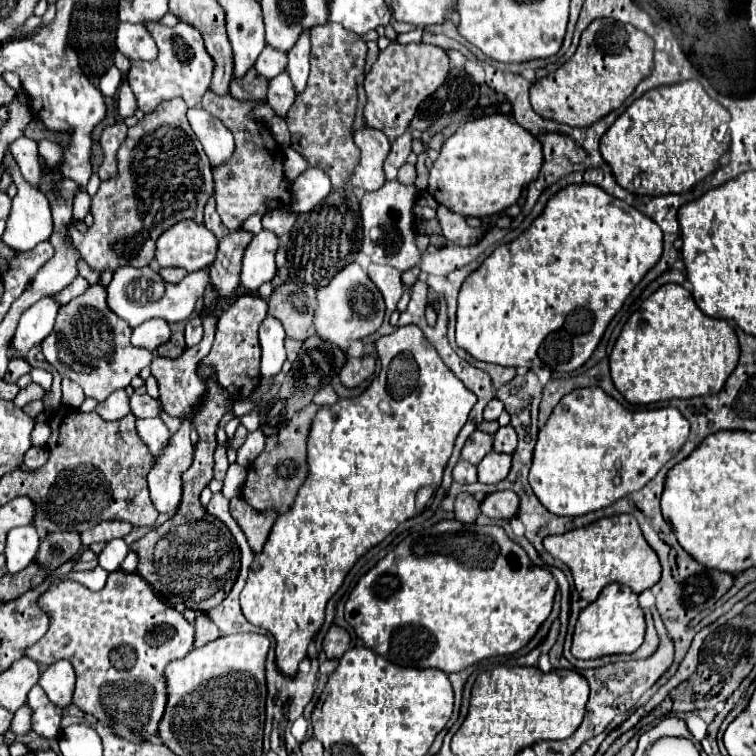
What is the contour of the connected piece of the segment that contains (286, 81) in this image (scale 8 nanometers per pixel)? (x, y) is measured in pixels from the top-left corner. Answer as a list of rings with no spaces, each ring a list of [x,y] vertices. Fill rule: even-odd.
[[[281,72],[277,78],[269,80],[267,104],[275,110],[277,116],[285,116],[293,100],[295,100],[295,90],[287,72]]]

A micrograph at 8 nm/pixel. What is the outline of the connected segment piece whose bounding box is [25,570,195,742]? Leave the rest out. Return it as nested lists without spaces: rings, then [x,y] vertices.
[[[123,570],[111,572],[105,588],[99,592],[91,592],[75,580],[63,580],[41,596],[41,606],[49,612],[49,630],[39,642],[25,650],[25,656],[47,666],[67,658],[77,674],[73,704],[85,714],[95,716],[99,722],[107,722],[115,736],[129,742],[147,742],[149,736],[157,736],[157,726],[167,702],[165,666],[169,660],[183,658],[193,650],[195,626],[173,606],[159,600],[153,588],[139,574]]]

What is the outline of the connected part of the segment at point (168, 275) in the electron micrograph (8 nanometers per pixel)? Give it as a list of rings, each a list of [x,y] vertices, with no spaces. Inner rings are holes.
[[[159,268],[159,274],[165,278],[165,282],[181,282],[187,276],[187,270],[181,268]]]

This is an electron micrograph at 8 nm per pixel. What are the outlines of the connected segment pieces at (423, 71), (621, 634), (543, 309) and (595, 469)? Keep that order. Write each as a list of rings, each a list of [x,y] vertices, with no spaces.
[[[391,42],[385,50],[379,52],[377,62],[365,74],[365,82],[363,82],[367,94],[367,102],[363,108],[365,122],[371,128],[381,130],[393,142],[407,130],[411,118],[417,112],[417,106],[445,82],[449,68],[451,68],[449,58],[445,50],[439,46],[431,46],[423,42],[403,46]]]
[[[609,584],[603,588],[599,598],[581,610],[575,624],[571,654],[581,660],[601,658],[609,654],[631,654],[643,644],[645,616],[637,602],[637,594],[623,584]]]
[[[569,184],[563,190],[559,190],[555,196],[549,198],[541,216],[537,220],[533,220],[533,224],[519,238],[515,238],[507,246],[499,246],[489,258],[485,258],[485,262],[473,274],[469,274],[469,278],[465,278],[461,292],[459,292],[459,306],[457,306],[457,344],[461,348],[465,348],[473,358],[483,360],[483,362],[491,362],[491,364],[515,366],[515,368],[517,366],[527,366],[527,368],[545,366],[551,372],[559,372],[559,374],[573,372],[589,360],[589,356],[593,354],[595,346],[599,344],[607,324],[621,310],[625,298],[639,284],[639,280],[647,274],[647,270],[653,264],[657,264],[657,260],[661,258],[661,252],[663,252],[661,228],[649,216],[641,214],[637,208],[633,208],[631,204],[627,204],[623,200],[609,198],[609,194],[605,194],[605,190],[601,190],[599,186]]]
[[[577,388],[553,408],[547,424],[539,430],[529,470],[529,484],[539,502],[559,516],[581,516],[615,504],[619,498],[641,490],[655,474],[683,448],[689,436],[689,422],[673,408],[631,412],[605,394],[601,388]]]

